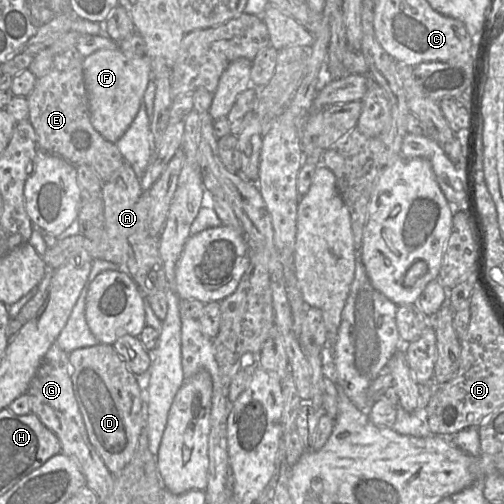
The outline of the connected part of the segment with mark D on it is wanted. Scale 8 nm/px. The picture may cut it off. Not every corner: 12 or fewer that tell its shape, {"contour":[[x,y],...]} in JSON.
{"contour":[[113,345],[69,354],[88,438],[112,474],[147,423],[142,381]]}

